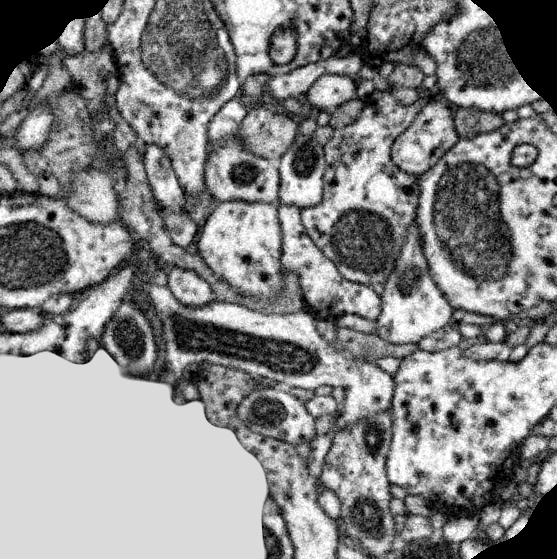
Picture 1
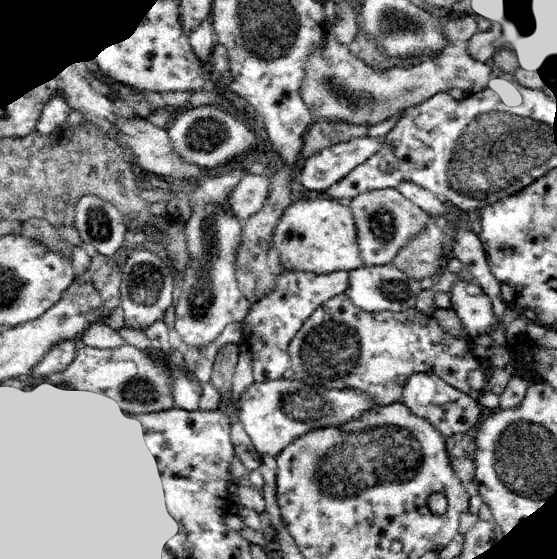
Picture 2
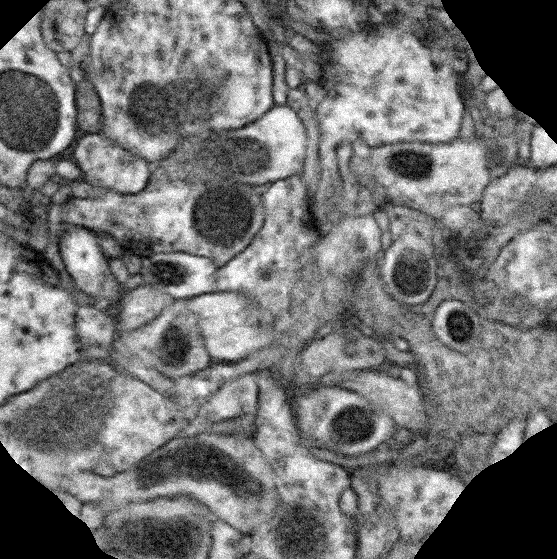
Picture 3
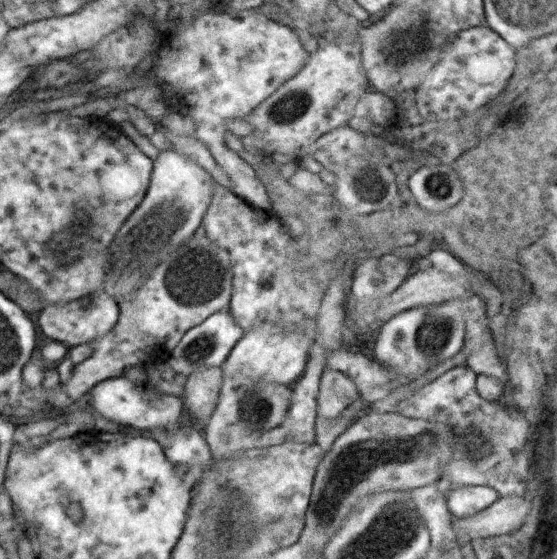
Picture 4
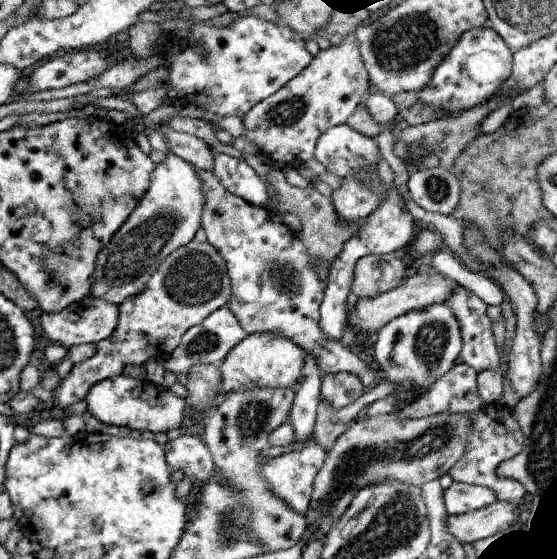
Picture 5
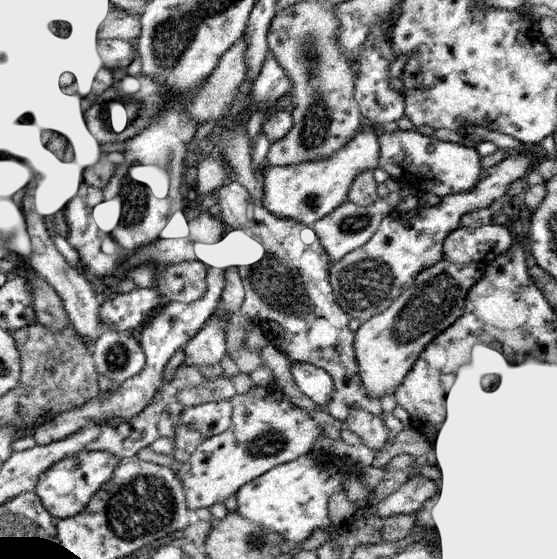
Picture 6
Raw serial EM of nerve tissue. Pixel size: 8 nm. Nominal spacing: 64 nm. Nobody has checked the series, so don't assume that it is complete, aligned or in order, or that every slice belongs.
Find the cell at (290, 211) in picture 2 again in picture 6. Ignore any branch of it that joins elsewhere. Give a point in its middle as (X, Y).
(305, 191)

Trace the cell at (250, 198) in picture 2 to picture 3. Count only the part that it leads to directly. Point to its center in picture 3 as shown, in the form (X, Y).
(334, 355)

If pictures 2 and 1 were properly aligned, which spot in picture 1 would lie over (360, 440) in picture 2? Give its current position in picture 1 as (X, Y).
(449, 221)

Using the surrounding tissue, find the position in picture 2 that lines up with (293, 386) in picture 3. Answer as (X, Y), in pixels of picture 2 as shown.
(268, 173)

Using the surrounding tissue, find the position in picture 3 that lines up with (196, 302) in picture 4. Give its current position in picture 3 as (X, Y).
(204, 237)

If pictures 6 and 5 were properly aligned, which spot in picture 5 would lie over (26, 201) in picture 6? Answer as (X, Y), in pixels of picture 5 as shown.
(535, 344)

